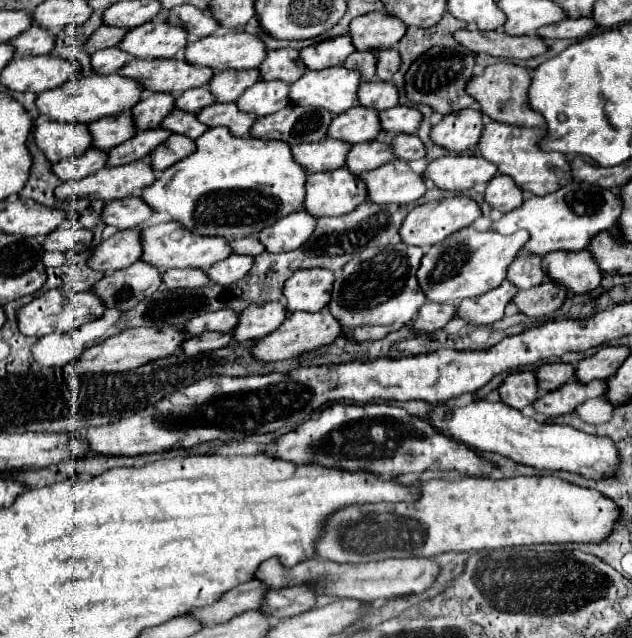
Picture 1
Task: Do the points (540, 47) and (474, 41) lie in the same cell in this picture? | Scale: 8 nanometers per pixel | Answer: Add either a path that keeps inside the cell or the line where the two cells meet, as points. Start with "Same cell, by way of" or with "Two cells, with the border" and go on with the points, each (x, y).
Same cell, by way of (507, 42)

